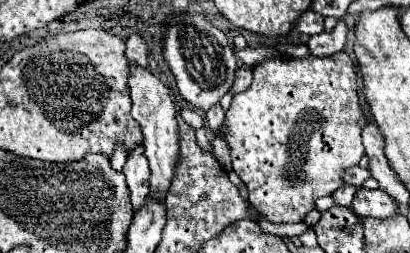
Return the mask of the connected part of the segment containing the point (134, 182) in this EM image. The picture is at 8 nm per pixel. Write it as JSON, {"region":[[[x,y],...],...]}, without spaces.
{"region":[[[135,146],[135,152],[129,154],[123,174],[127,176],[127,184],[131,190],[131,204],[135,210],[145,202],[145,196],[149,194],[149,166],[147,158],[143,154],[143,146]]]}

